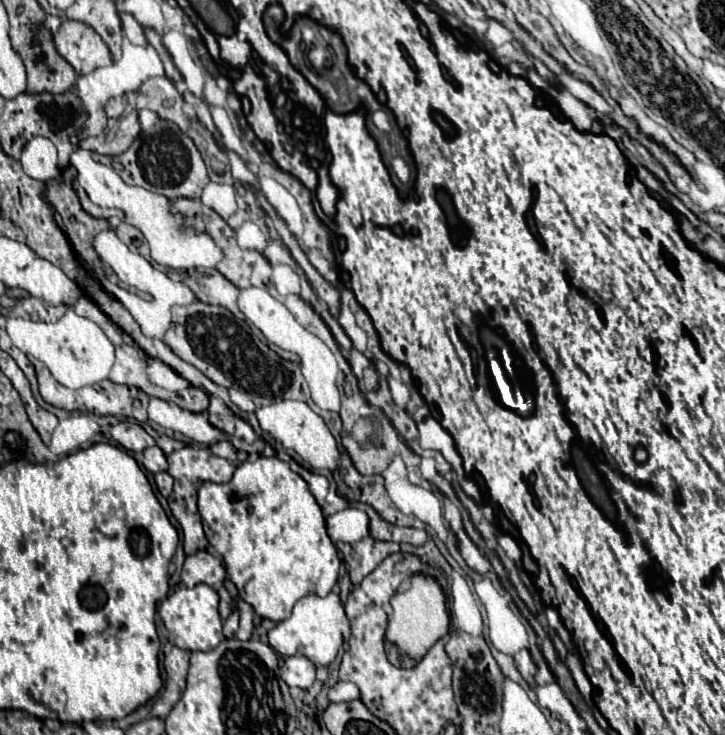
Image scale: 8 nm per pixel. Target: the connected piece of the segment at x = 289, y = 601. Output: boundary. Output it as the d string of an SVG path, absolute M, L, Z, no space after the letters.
M258 456L240 464L228 484L204 482L198 490L198 512L202 516L208 542L222 556L230 582L238 588L240 596L254 608L256 616L282 622L290 616L294 604L308 596L326 596L338 580L338 552L332 544L322 510L308 490L308 484L278 458Z

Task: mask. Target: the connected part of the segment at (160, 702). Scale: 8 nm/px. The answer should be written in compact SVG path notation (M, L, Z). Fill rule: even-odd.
M172 648L170 654L164 658L164 670L166 670L166 686L164 692L156 698L156 702L152 704L150 716L158 716L158 718L166 718L170 714L170 708L174 708L174 704L180 700L184 688L186 688L186 672L188 672L188 660L190 660L190 652L180 650L180 648Z

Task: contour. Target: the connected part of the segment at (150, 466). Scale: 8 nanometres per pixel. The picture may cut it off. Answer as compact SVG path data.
M152 446L152 448L146 448L144 450L144 468L152 474L156 472L164 472L168 468L168 460L166 460L166 454L158 448L158 446Z

